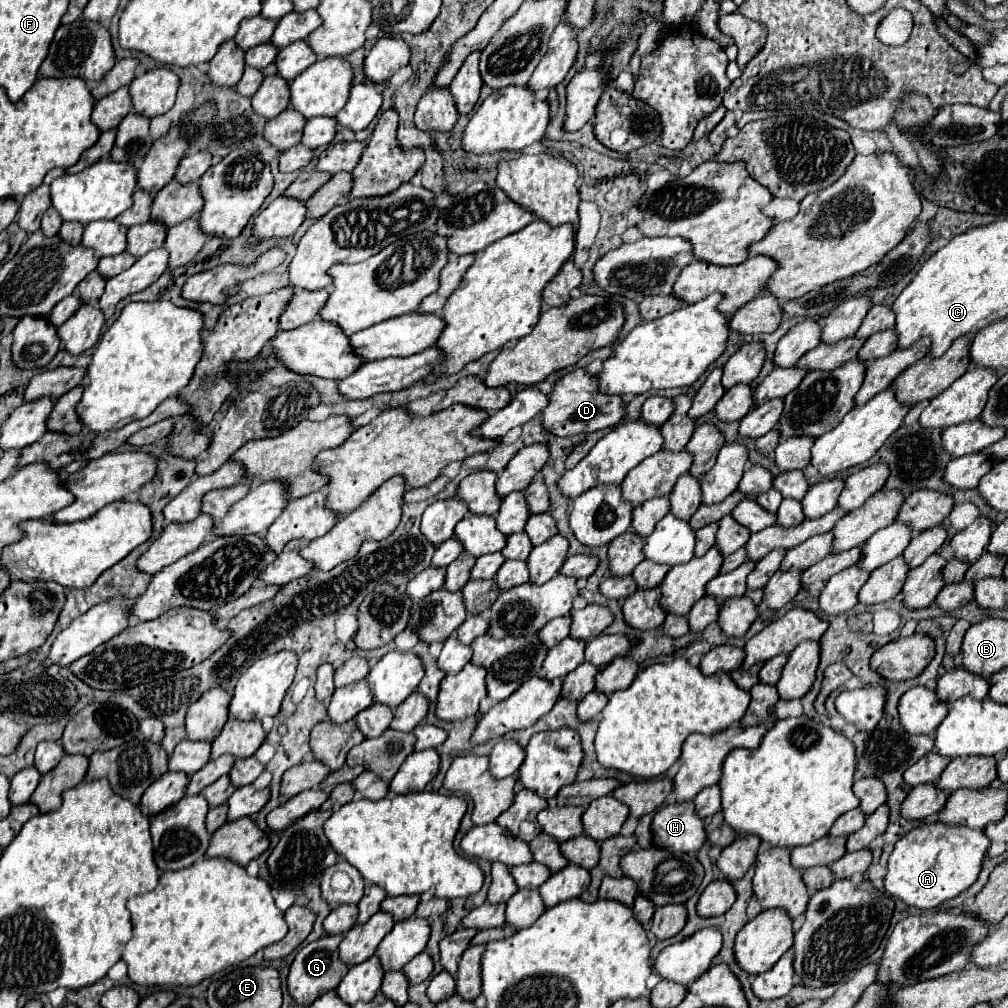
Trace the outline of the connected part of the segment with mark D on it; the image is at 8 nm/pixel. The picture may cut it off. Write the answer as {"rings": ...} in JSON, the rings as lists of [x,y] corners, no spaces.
{"rings":[[[575,369],[555,383],[549,395],[549,405],[543,411],[543,425],[555,435],[579,435],[599,429],[609,429],[627,417],[627,403],[619,395],[607,395],[599,391],[597,375],[589,375],[585,369]]]}

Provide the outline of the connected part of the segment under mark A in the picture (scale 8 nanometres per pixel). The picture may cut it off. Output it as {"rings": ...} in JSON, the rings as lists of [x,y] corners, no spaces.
{"rings":[[[923,823],[895,845],[887,865],[885,889],[891,897],[901,899],[909,907],[935,909],[977,881],[987,845],[989,841],[981,829]]]}

